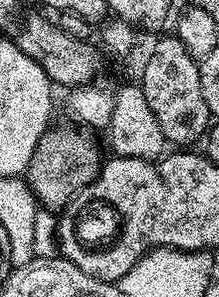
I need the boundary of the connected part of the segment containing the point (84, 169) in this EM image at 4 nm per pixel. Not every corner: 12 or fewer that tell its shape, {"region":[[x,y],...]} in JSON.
{"region":[[47,130],[24,173],[37,203],[62,208],[104,156],[78,132]]}

